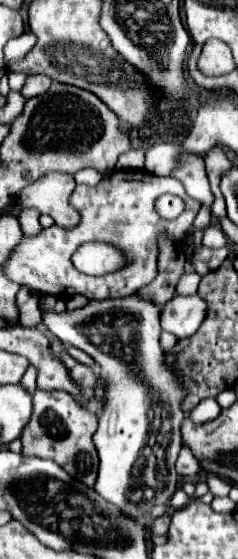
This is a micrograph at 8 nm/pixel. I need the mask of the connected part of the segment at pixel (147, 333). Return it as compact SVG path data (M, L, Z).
M139 297L109 299L109 301L89 301L89 305L63 311L63 313L43 313L41 323L61 341L71 347L83 349L101 365L101 377L107 381L107 397L103 411L99 415L99 427L93 435L93 443L99 453L99 475L95 491L117 505L125 517L137 523L145 523L151 517L151 507L165 505L177 489L175 461L181 451L179 425L183 421L183 411L179 409L179 397L183 389L179 387L175 375L163 367L163 349L159 345L159 311L161 307L151 305Z

